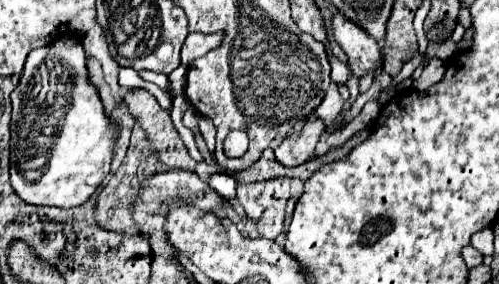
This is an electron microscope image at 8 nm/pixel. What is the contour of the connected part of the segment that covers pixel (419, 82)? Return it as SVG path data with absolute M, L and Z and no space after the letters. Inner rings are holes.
M433 57L428 61L421 76L414 80L412 87L418 91L425 91L435 83L439 82L446 71L446 62L438 57Z

